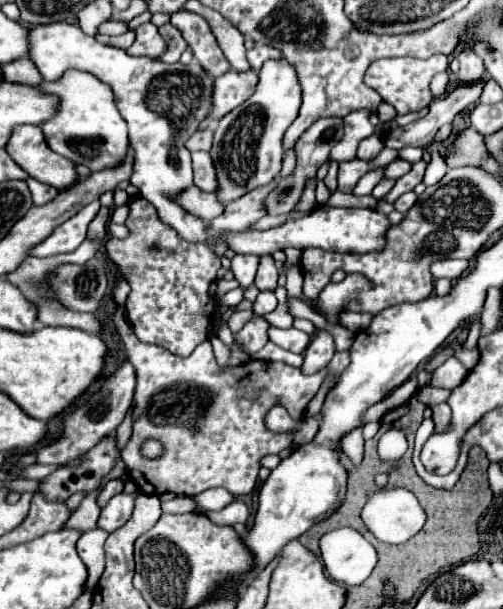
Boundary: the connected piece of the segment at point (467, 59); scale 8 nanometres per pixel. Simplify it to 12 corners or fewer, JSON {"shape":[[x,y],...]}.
{"shape":[[474,52],[458,54],[460,84],[474,84],[484,78],[486,68]]}

